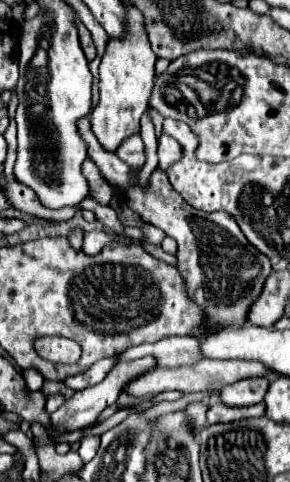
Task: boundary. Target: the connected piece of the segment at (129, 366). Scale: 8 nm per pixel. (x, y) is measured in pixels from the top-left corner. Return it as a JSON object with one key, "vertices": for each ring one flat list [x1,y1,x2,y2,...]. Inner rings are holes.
{"vertices":[[143,357,143,359,137,359,137,361,131,361,131,363,119,363,111,369,111,373,101,381,97,383,95,387,87,387,83,391,77,391,69,401,65,401,55,413,51,413,51,425,55,425,55,429,63,429,63,433,73,433,73,431,79,431,91,423,97,421,97,417,101,415,103,409,107,409,109,405,113,405,119,397,119,393,123,391,125,383,135,377,137,373,145,373,147,369,153,369,155,367,155,361,153,357]]}

